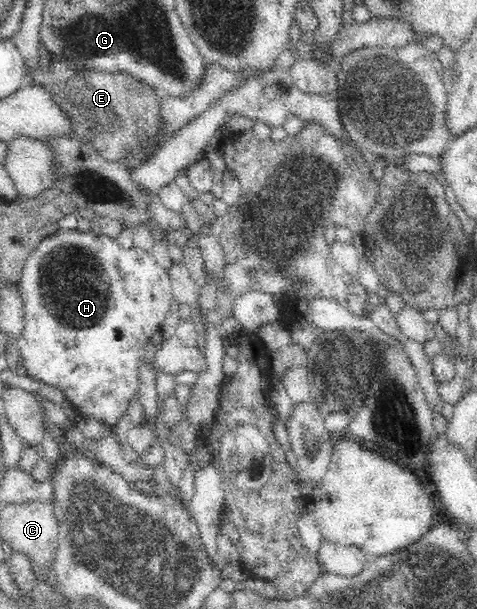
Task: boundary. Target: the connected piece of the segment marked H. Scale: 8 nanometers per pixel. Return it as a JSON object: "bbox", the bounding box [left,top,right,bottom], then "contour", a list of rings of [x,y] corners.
{"bbox":[16,229,175,425],"contour":[[[59,229],[43,242],[40,242],[36,250],[30,254],[30,257],[24,263],[19,285],[21,297],[24,299],[24,309],[26,310],[26,326],[16,342],[18,352],[25,362],[27,374],[36,381],[60,388],[65,394],[67,404],[78,415],[92,416],[107,425],[115,425],[127,413],[132,396],[139,390],[138,364],[140,364],[140,358],[144,356],[144,346],[151,336],[160,330],[166,315],[170,311],[170,306],[175,303],[169,272],[156,263],[151,253],[135,247],[130,248],[130,250],[123,250],[114,237],[102,234],[94,235],[92,232]]]}

